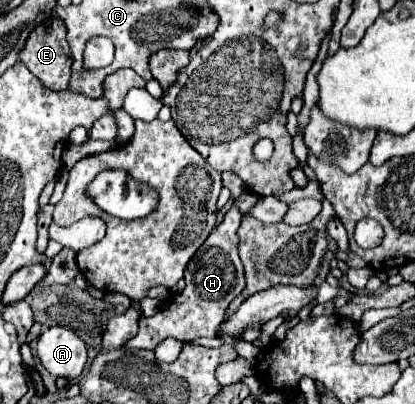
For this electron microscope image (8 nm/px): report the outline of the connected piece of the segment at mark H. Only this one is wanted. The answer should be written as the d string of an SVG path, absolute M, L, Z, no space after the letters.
M232 206L224 220L210 232L206 242L198 248L194 258L186 266L186 288L180 296L170 296L162 302L160 310L152 318L140 318L140 330L134 338L130 338L124 348L152 350L164 338L174 336L178 340L194 340L194 338L214 338L220 322L224 322L224 312L228 304L244 290L244 270L238 258L238 226L242 222L242 214L236 206Z

